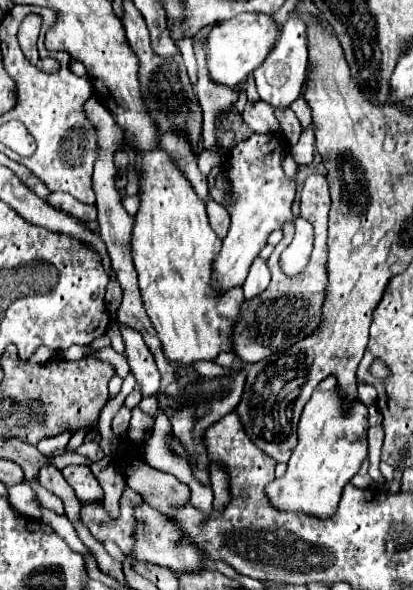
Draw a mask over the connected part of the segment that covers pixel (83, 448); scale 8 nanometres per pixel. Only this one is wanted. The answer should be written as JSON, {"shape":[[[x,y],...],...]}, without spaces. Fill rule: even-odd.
{"shape":[[[84,441],[78,447],[77,452],[80,455],[84,455],[84,457],[88,457],[90,461],[100,461],[104,457],[104,451],[102,451],[102,447],[96,441]]]}

